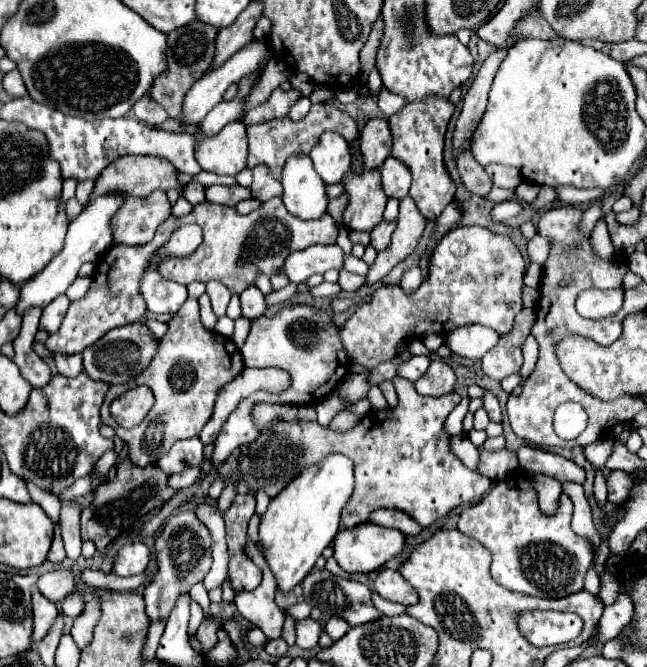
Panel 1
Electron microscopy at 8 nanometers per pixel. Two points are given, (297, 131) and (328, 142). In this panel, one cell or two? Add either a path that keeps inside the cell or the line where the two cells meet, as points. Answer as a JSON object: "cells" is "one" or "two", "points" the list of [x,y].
{"cells":"two","points":[[309,156],[311,149],[317,144],[318,138],[324,132],[335,132],[342,136],[342,138],[347,142],[351,156],[351,170]]}

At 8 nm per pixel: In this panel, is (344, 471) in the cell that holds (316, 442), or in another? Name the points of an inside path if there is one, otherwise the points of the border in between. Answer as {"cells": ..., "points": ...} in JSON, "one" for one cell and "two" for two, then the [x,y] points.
{"cells":"two","points":[[296,478],[302,473],[303,469],[319,464],[332,454],[343,454],[350,458],[354,465],[355,488],[345,508],[341,511]]}

